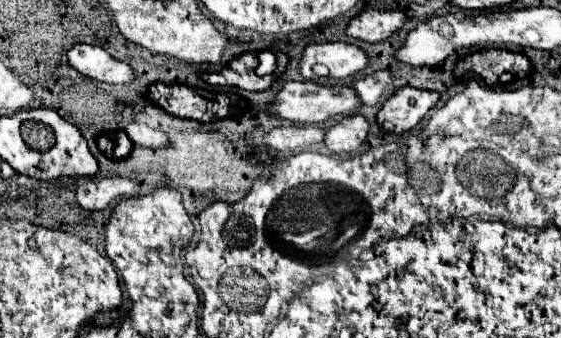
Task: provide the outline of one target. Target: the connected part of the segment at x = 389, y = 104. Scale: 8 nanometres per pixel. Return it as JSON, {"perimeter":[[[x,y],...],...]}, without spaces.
{"perimeter":[[[411,86],[397,88],[377,112],[377,124],[383,132],[407,132],[437,104],[439,94],[433,90],[417,90]]]}

